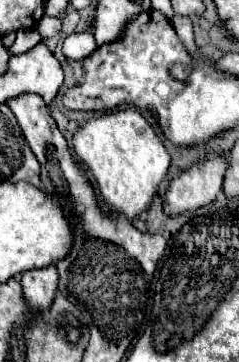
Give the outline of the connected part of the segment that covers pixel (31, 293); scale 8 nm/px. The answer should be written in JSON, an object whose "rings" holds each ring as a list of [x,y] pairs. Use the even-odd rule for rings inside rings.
{"rings":[[[55,265],[43,269],[23,271],[21,277],[23,295],[33,309],[47,309],[53,303],[57,291],[57,269]]]}

